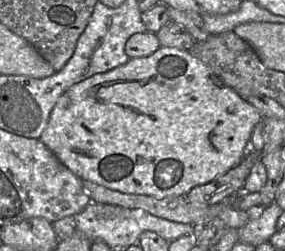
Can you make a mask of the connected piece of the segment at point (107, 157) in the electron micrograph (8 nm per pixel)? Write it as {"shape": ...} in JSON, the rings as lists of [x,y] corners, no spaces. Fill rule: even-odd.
{"shape":[[[161,46],[151,55],[130,58],[125,64],[94,74],[69,87],[55,103],[47,126],[39,139],[63,165],[82,180],[92,181],[124,193],[163,198],[186,195],[195,186],[208,183],[236,166],[248,150],[252,132],[262,118],[260,112],[252,104],[223,83],[223,80],[208,65],[189,50]]]}

